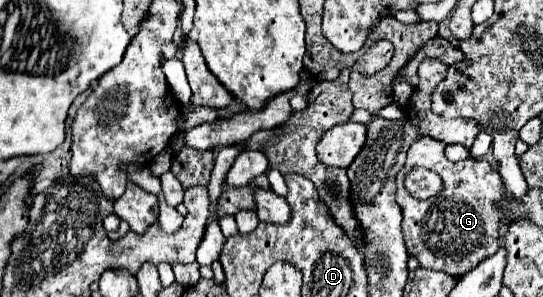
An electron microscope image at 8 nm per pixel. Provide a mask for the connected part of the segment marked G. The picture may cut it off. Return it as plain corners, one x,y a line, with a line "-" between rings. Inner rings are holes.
431,136
417,138
409,152
403,170
397,174
397,202
403,212
403,238
407,252
419,260
423,268
441,270
451,276
463,276
473,270
483,258
489,258
497,250
497,202
503,196
497,170
487,160
465,158
451,162
445,156
445,142
-
413,168
429,168
443,180
443,190
427,200
413,198
403,184
403,178

